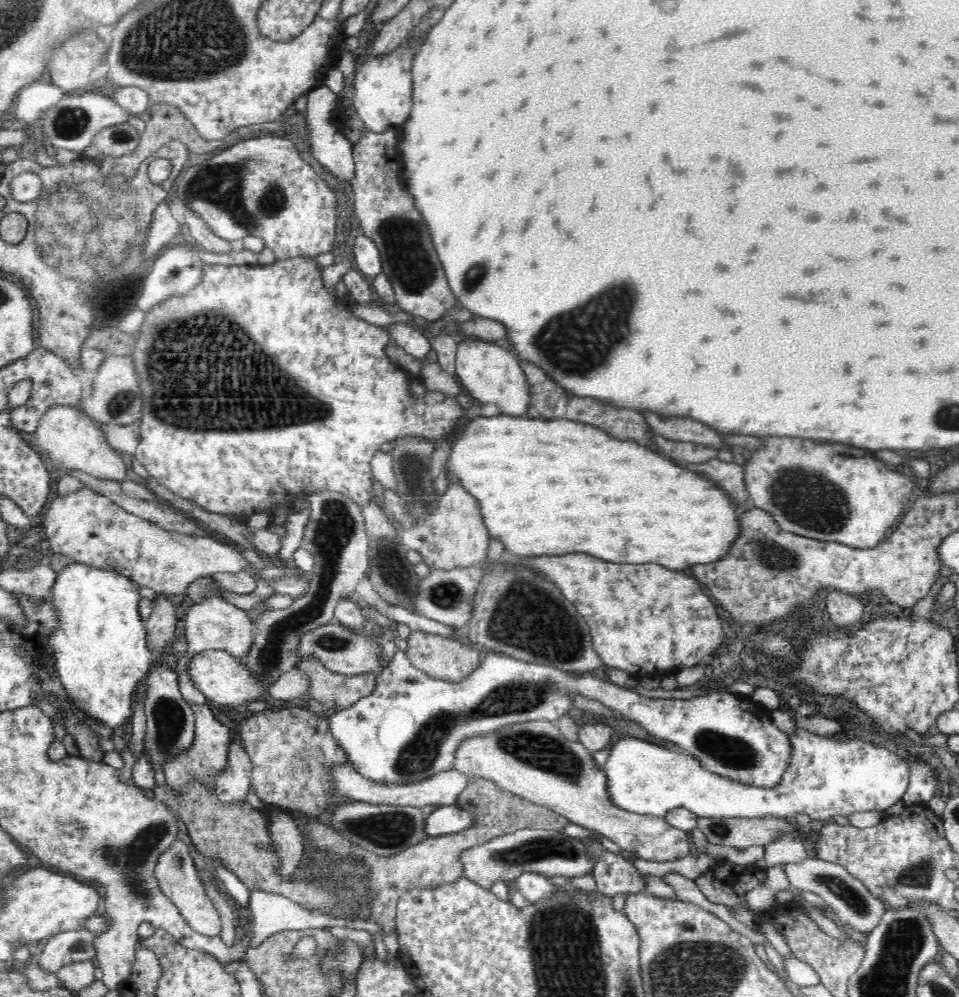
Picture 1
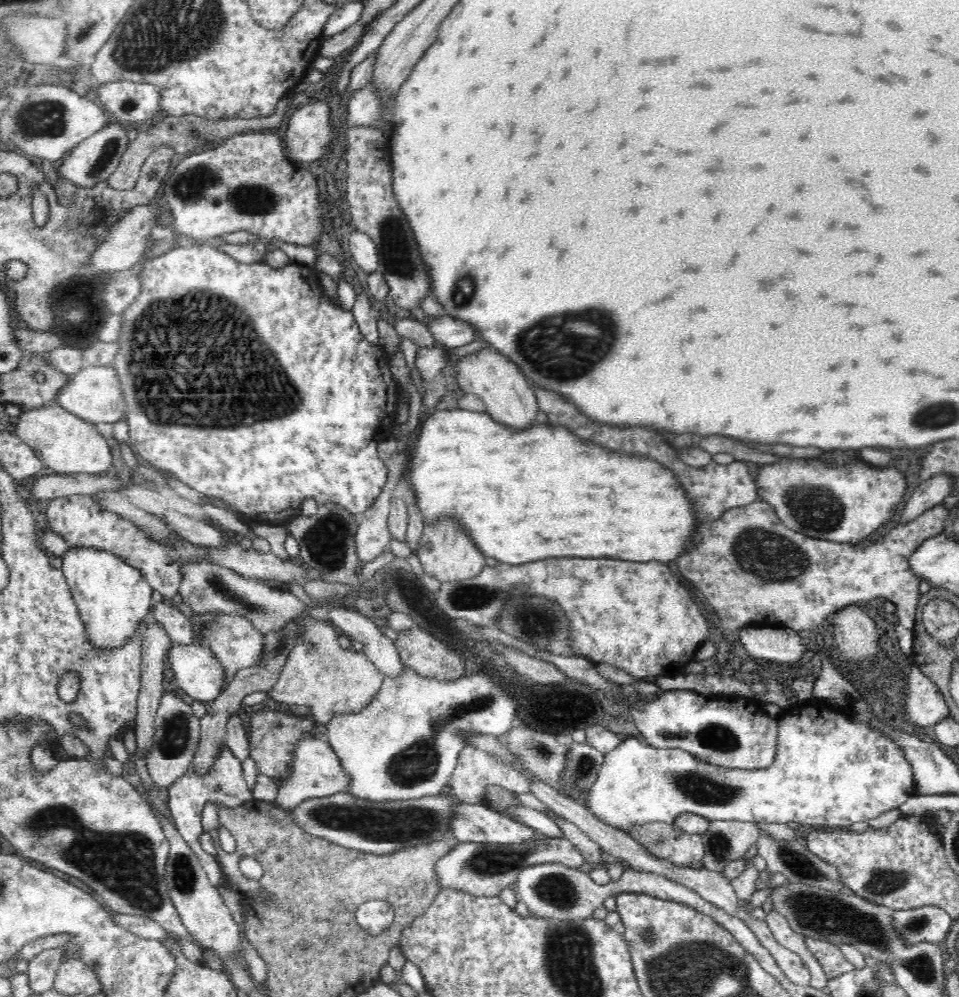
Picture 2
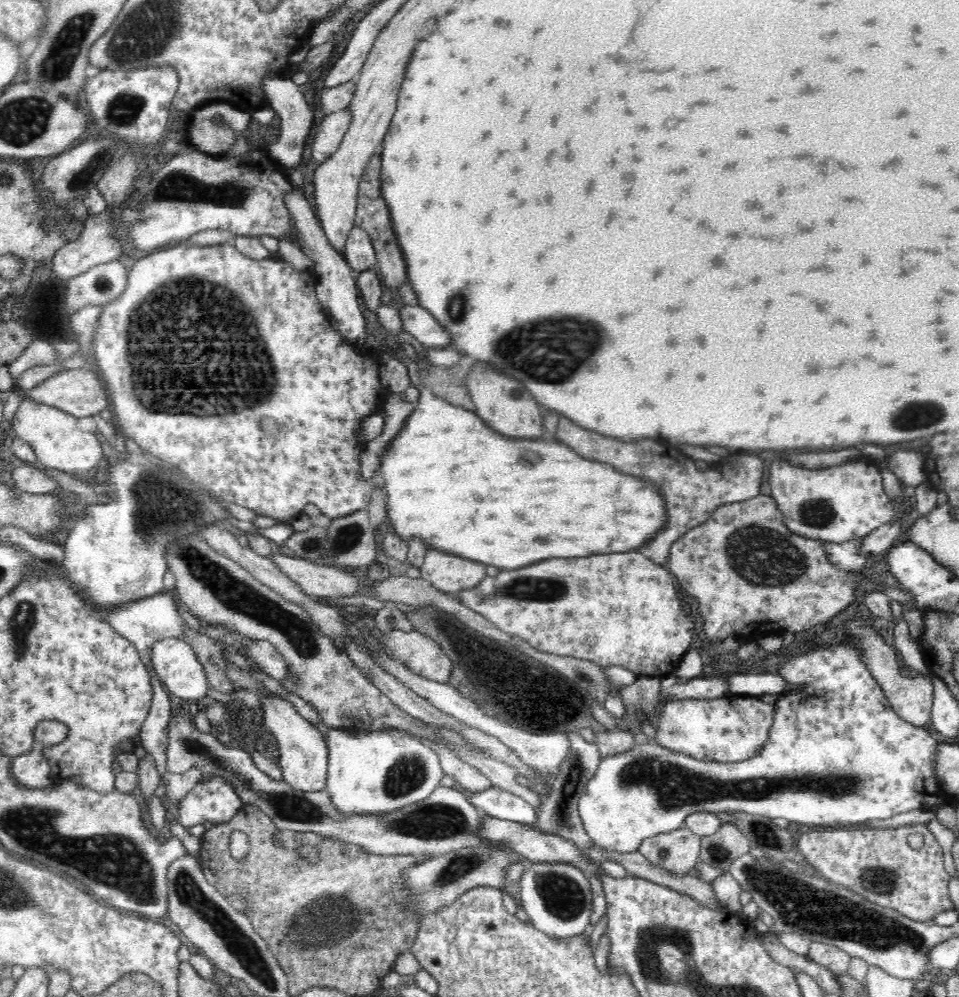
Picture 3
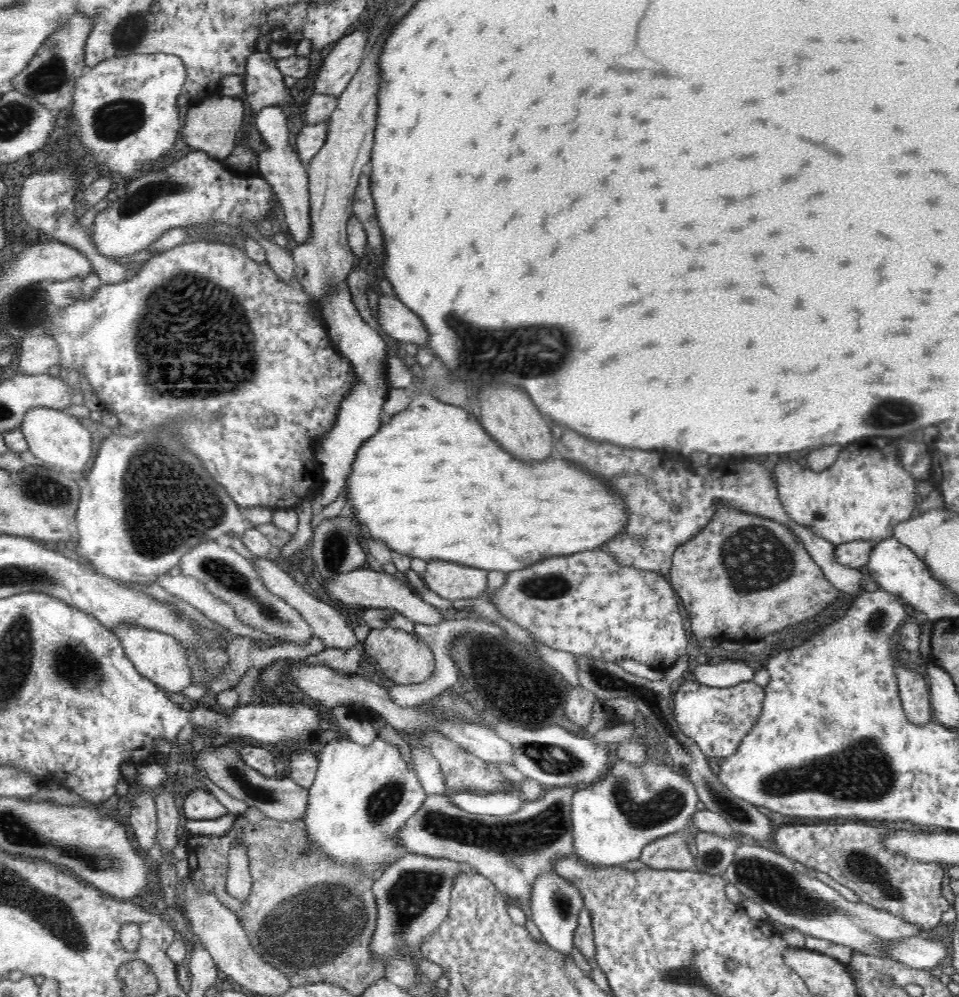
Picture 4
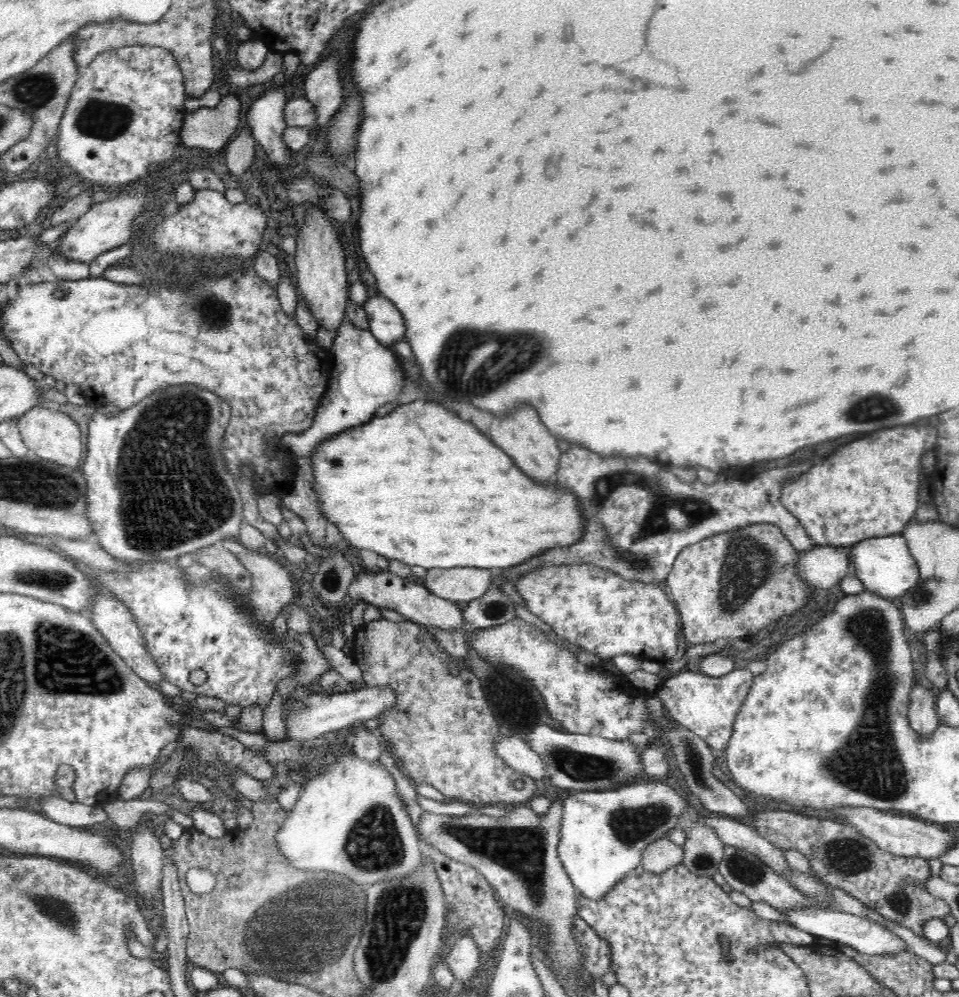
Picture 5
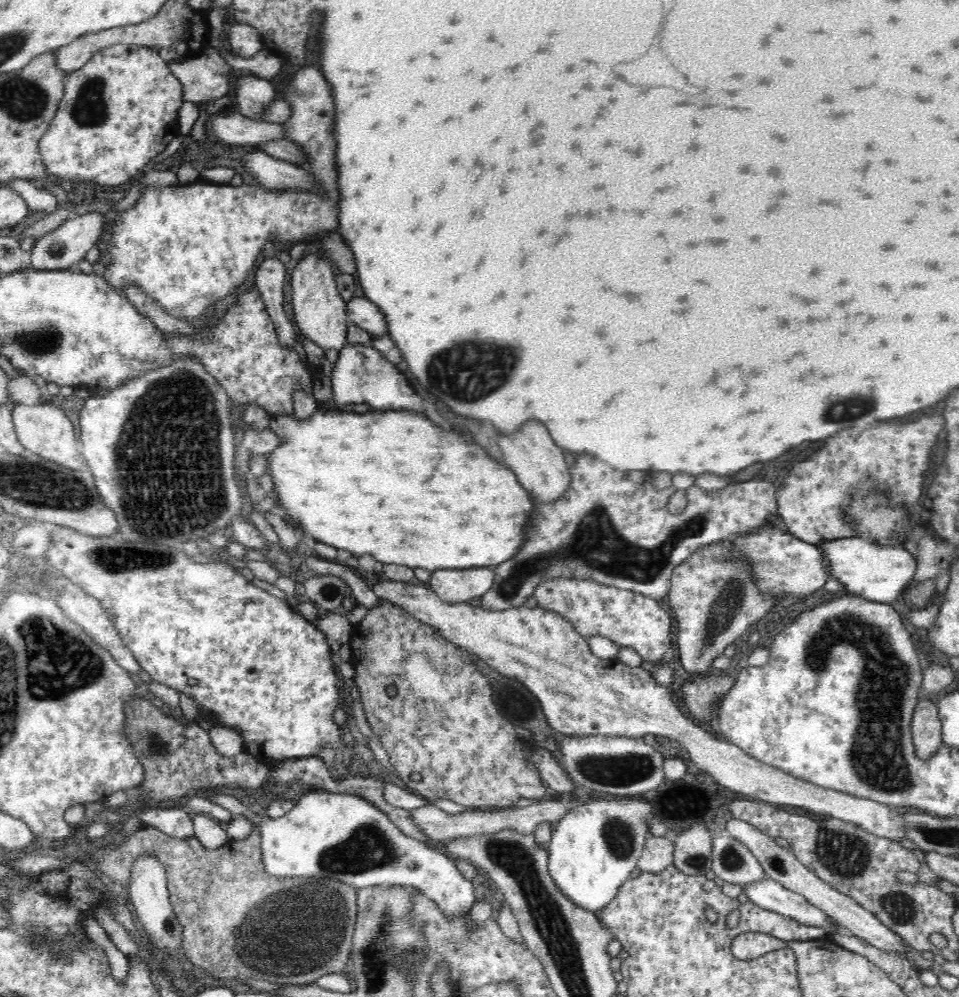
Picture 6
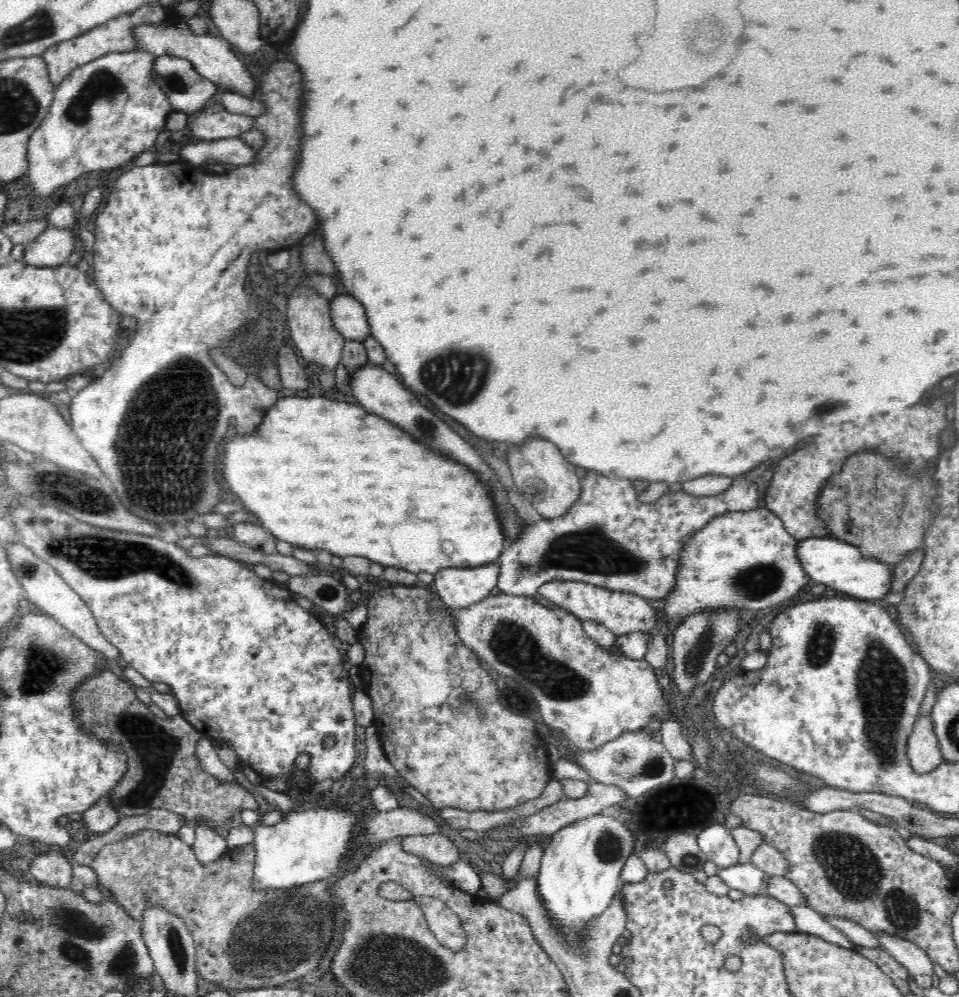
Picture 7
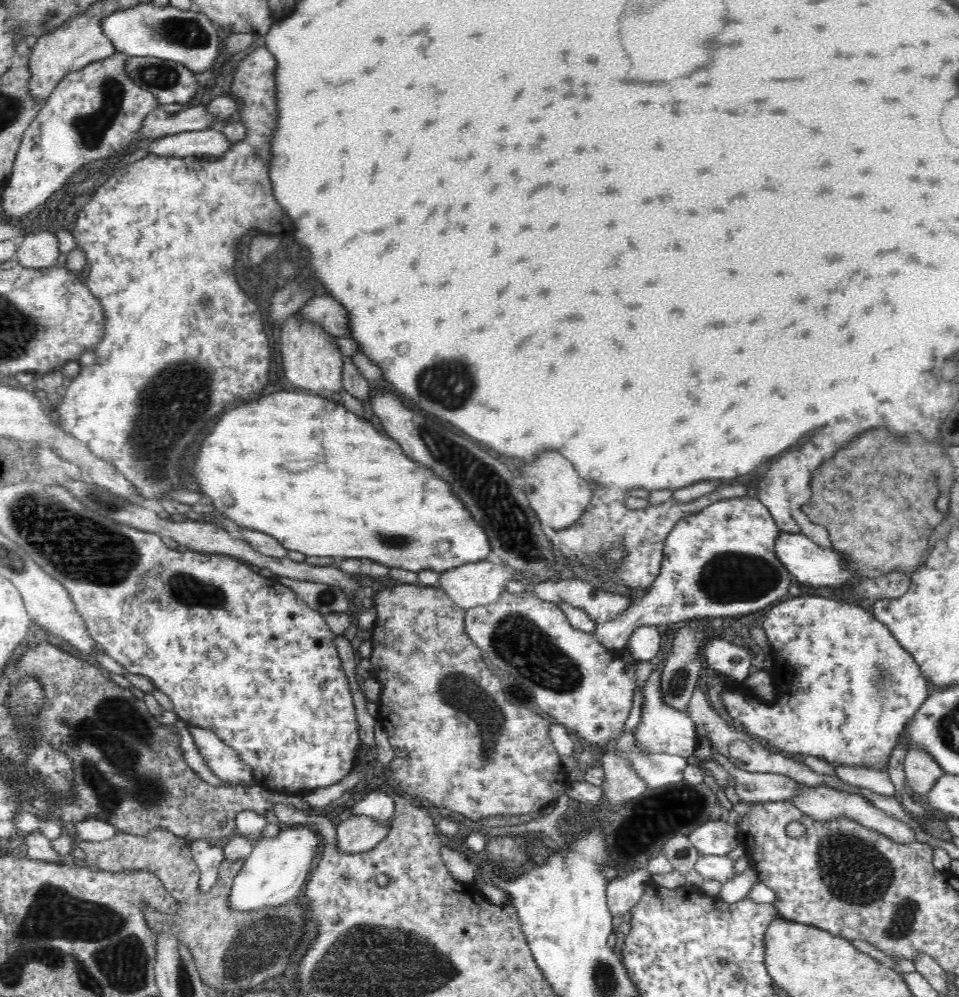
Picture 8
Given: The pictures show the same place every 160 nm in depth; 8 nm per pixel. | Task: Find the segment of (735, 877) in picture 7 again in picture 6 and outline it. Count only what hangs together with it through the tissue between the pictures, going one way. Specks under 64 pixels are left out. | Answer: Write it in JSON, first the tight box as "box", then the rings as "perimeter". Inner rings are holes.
{"box":[742,878,842,927],"perimeter":[[[764,878],[760,882],[752,882],[744,886],[742,893],[761,908],[778,912],[783,916],[794,918],[799,924],[816,927],[842,927],[834,923],[824,911],[813,906],[800,894],[788,891],[773,879]]]}

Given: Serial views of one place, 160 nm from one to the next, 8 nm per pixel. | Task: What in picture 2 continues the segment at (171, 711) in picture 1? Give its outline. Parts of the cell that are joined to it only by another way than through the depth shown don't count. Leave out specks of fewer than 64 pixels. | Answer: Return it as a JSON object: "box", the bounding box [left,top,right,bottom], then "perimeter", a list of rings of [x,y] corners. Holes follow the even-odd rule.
{"box":[144,693,201,789],"perimeter":[[[163,693],[157,708],[154,726],[154,744],[148,756],[144,756],[150,777],[156,788],[167,789],[184,776],[191,767],[194,755],[199,747],[201,724],[194,716],[192,707],[174,693]]]}

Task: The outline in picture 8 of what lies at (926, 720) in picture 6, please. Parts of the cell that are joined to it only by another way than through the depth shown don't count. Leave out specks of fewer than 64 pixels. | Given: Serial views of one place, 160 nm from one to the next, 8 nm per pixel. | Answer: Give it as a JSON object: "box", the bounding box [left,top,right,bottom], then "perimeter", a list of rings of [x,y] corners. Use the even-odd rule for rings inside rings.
{"box":[903,748,943,801],"perimeter":[[[917,748],[908,750],[903,765],[906,784],[925,801],[926,794],[942,776],[943,768],[925,750]]]}

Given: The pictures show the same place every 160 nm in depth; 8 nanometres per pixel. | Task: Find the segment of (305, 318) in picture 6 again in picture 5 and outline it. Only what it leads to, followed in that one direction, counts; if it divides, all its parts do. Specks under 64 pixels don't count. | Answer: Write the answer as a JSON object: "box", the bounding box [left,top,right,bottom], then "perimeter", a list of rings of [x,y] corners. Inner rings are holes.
{"box":[295,204,349,333],"perimeter":[[[321,204],[312,205],[313,209],[305,218],[305,224],[299,230],[296,240],[295,266],[296,286],[302,298],[308,304],[312,316],[316,318],[319,328],[326,328],[336,333],[344,320],[349,302],[346,279],[346,257],[344,249],[330,220]]]}

